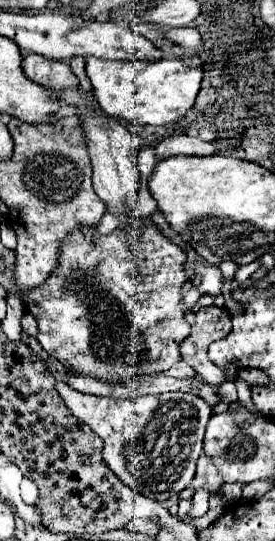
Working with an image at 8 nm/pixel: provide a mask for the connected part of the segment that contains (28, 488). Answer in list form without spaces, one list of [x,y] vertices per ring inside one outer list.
[[[27,477],[21,481],[21,499],[25,503],[35,503],[37,501],[37,485]]]

